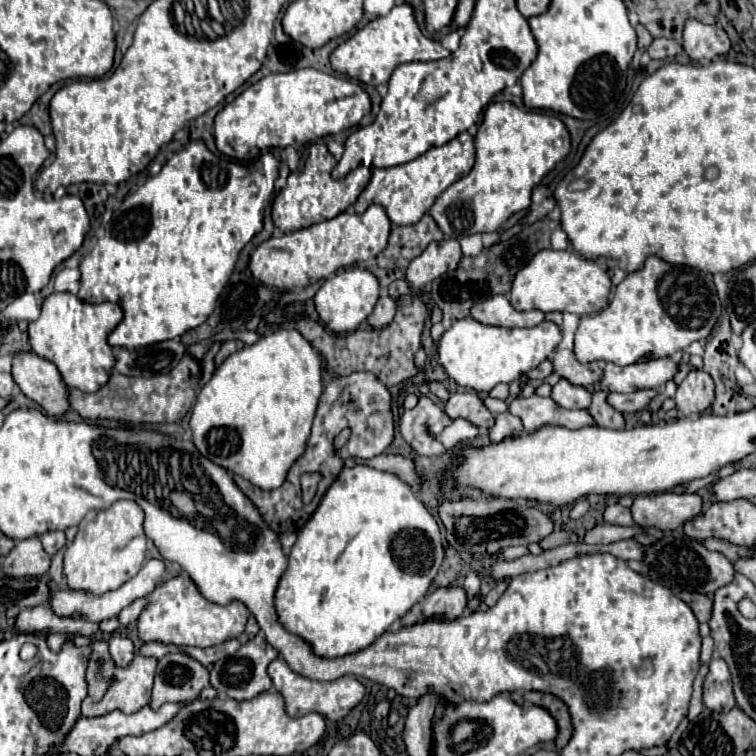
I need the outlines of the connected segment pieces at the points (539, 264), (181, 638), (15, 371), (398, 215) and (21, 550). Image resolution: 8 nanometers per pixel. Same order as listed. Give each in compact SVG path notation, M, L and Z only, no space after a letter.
M540 250L516 276L510 288L510 304L516 310L542 310L542 312L574 312L578 316L598 312L606 306L610 294L608 272L592 260L568 250Z
M180 574L164 584L160 584L150 596L148 596L148 604L144 606L140 618L138 618L138 636L142 642L160 642L160 644L174 644L174 646L198 646L198 648L208 648L208 646L216 646L222 644L230 638L238 638L244 632L248 620L248 608L242 602L230 602L228 606L220 606L214 602L208 602L200 590L196 588L196 584L192 582L192 578L188 574Z
M18 352L12 360L12 376L20 390L40 404L48 416L60 418L70 410L68 388L52 362L34 352Z
M468 132L458 134L454 140L450 140L444 146L430 148L426 154L418 156L412 162L392 166L392 168L382 168L372 172L370 184L364 188L364 192L358 196L358 202L354 204L354 210L358 214L364 214L370 204L380 204L390 222L408 226L418 222L434 204L434 200L458 178L466 176L474 166L474 140Z
M28 538L16 542L12 552L4 558L4 574L12 578L30 578L42 576L50 568L50 556L44 552L40 538Z

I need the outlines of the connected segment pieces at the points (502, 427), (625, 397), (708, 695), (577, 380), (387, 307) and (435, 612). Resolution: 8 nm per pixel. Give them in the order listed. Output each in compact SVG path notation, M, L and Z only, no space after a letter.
M502 412L500 416L496 416L496 424L490 428L492 442L502 442L504 438L514 438L518 434L524 434L522 422L510 412Z
M648 388L648 390L638 390L638 392L630 392L630 394L610 394L608 396L608 404L614 406L618 412L640 412L644 408L648 408L648 402L658 396L660 390L656 388Z
M722 660L710 662L710 672L704 680L704 706L718 712L728 712L736 706L730 670Z
M556 350L552 362L556 374L560 374L564 380L568 380L574 386L592 386L602 380L604 366L600 362L582 364L576 360L572 350Z
M382 296L374 308L374 312L370 314L368 318L368 324L372 328L382 328L382 326L388 326L392 322L396 314L396 302L390 298L390 296Z
M462 586L436 588L434 592L426 594L420 604L422 604L422 618L442 616L450 620L464 614L468 606L468 594Z

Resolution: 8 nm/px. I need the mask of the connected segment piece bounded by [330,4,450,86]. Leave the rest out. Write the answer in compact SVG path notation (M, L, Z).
M410 4L394 6L386 16L380 16L360 28L350 40L340 44L332 54L330 62L336 72L348 74L354 80L362 80L364 84L378 86L388 84L396 66L414 60L440 60L446 58L450 52L430 38L426 38L414 18L414 10Z

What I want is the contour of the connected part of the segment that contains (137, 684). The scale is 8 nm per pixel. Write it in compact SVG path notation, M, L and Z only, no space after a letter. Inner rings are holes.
M136 654L130 666L126 668L114 666L112 658L106 658L106 662L98 666L98 678L94 678L94 682L90 682L88 686L88 696L82 702L82 716L102 716L114 710L120 710L122 714L134 714L142 710L142 706L150 702L154 670L156 670L156 658L152 656Z

